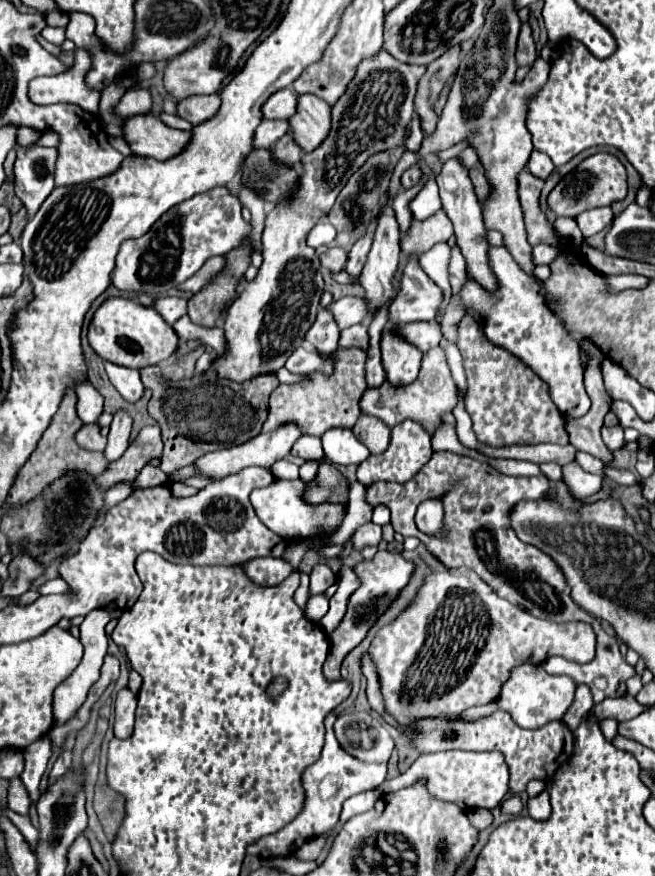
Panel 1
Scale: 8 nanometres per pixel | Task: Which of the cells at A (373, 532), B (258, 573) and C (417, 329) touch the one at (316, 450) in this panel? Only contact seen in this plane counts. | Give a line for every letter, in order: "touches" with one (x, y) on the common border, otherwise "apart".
A: apart
B: apart
C: apart

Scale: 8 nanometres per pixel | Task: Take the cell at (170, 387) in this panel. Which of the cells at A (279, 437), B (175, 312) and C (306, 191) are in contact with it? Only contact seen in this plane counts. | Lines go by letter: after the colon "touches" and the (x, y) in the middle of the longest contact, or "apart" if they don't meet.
A: touches (225, 447)
B: apart
C: touches (237, 380)

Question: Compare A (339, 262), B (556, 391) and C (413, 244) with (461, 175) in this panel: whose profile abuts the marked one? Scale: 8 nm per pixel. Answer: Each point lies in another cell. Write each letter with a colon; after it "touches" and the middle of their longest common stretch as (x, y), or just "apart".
A: apart
B: touches (493, 273)
C: touches (449, 219)

